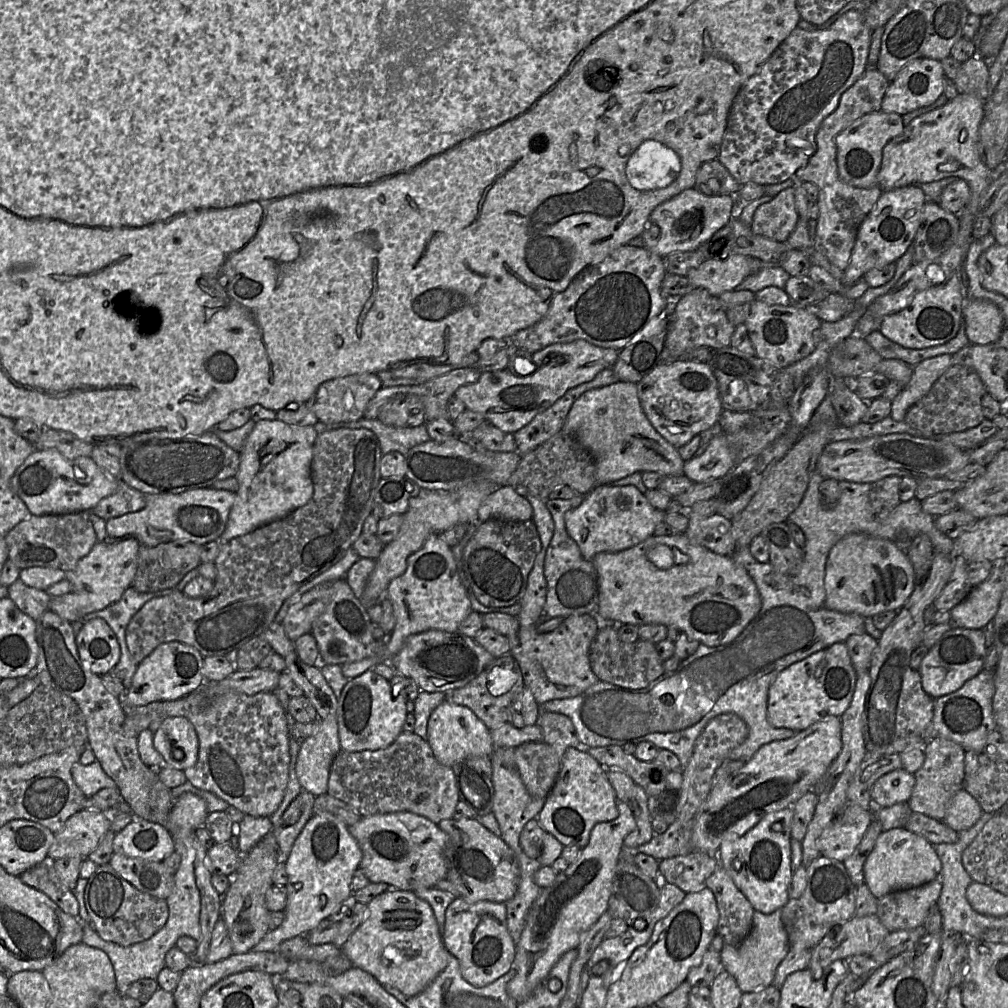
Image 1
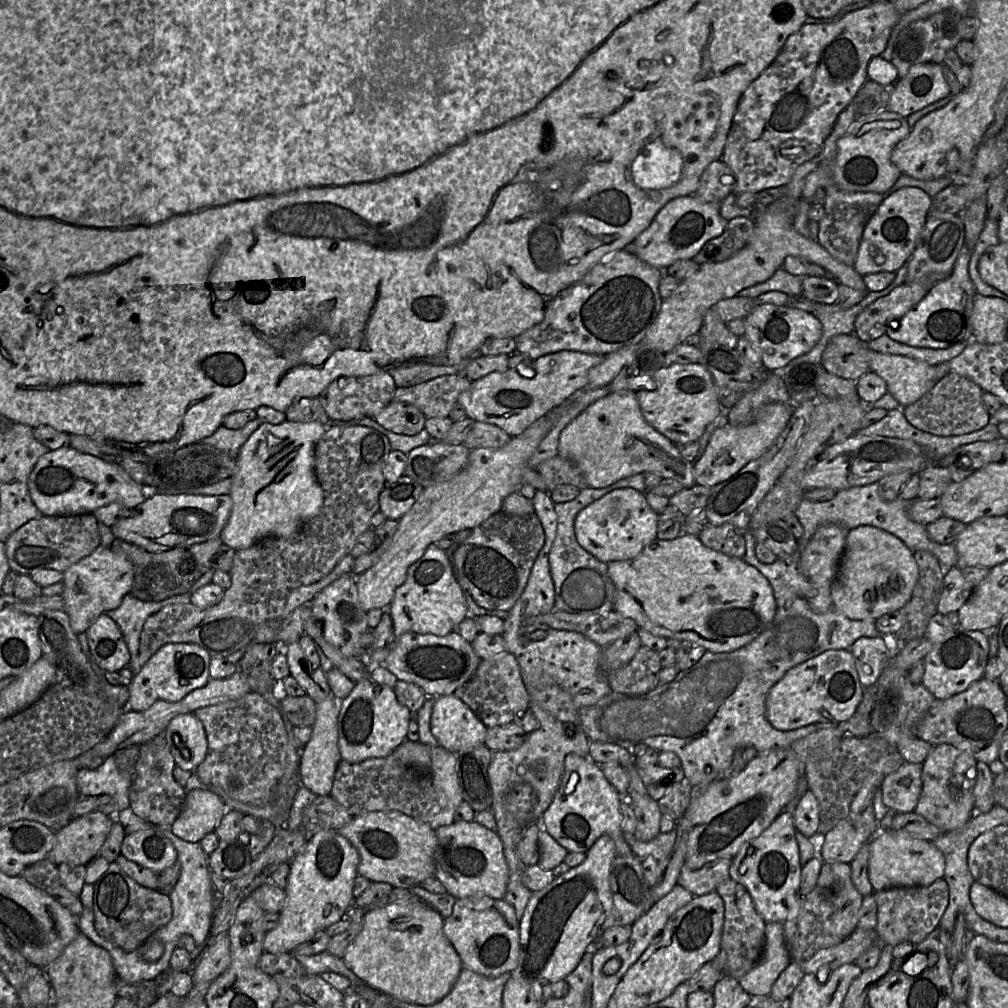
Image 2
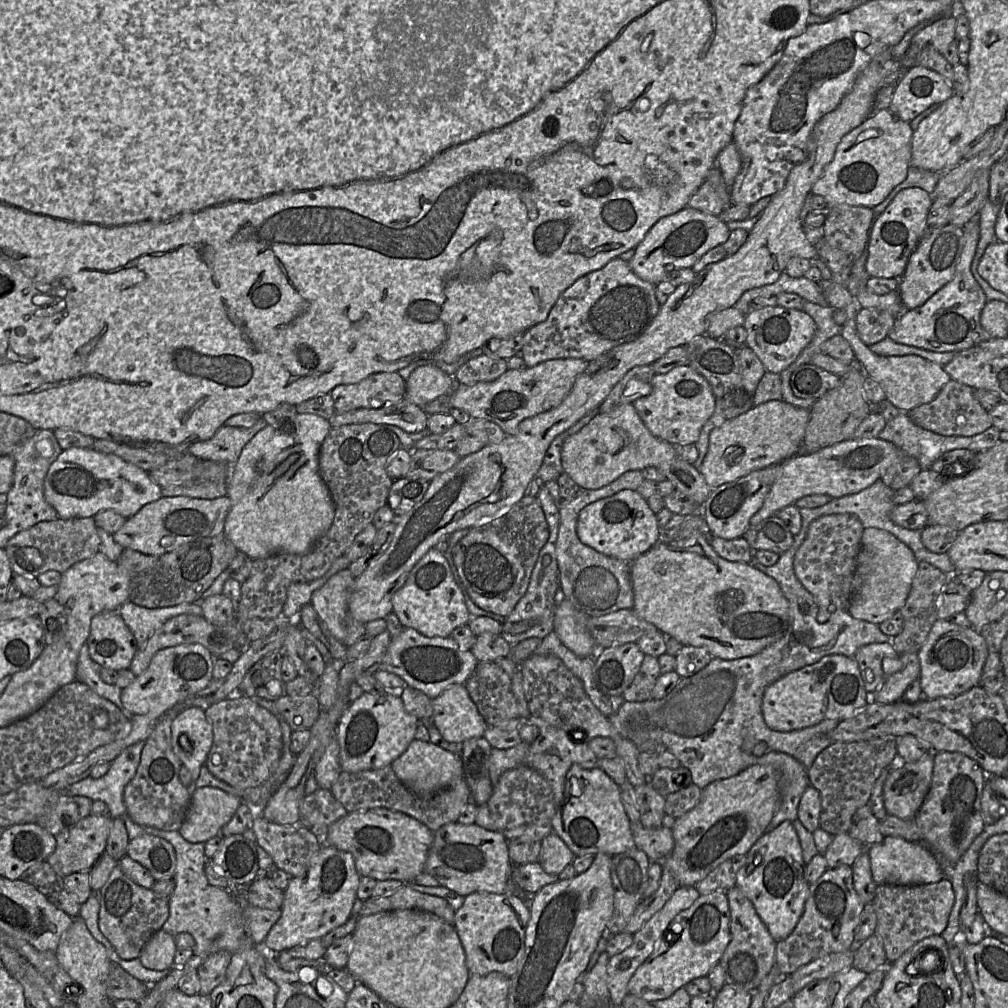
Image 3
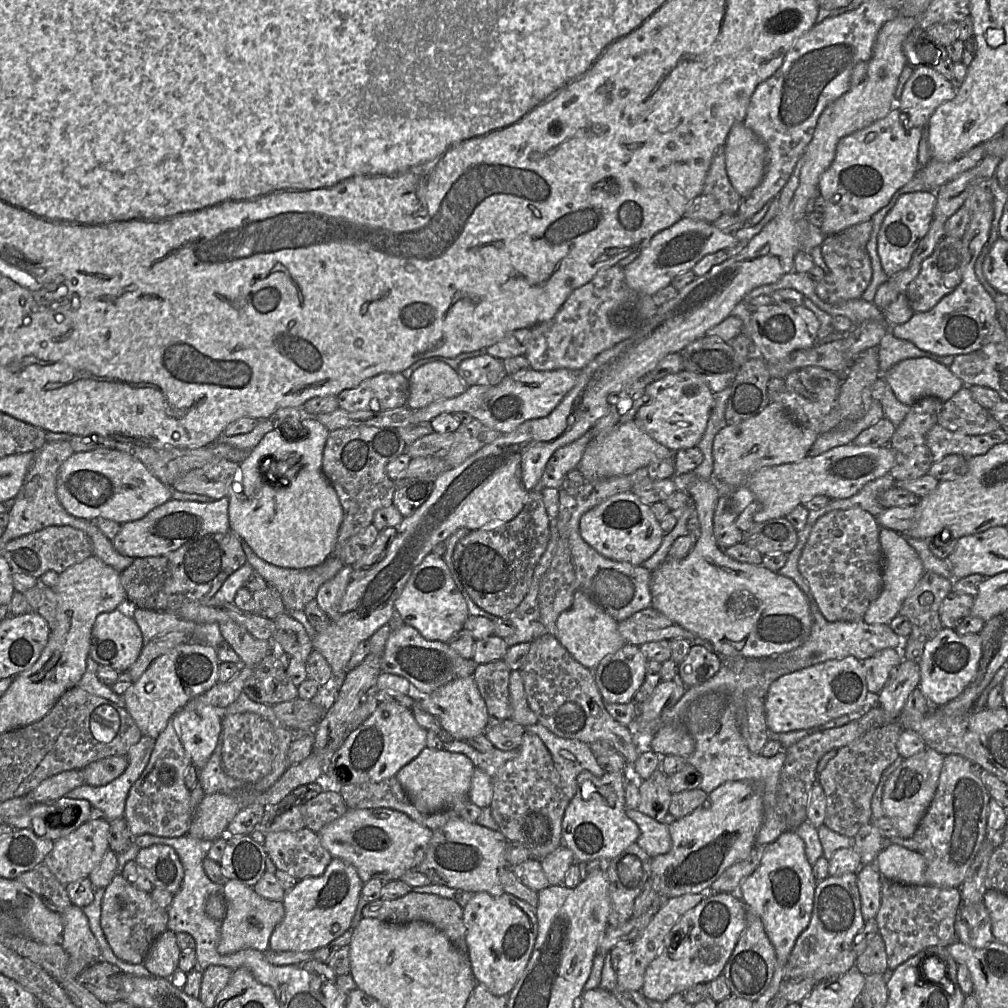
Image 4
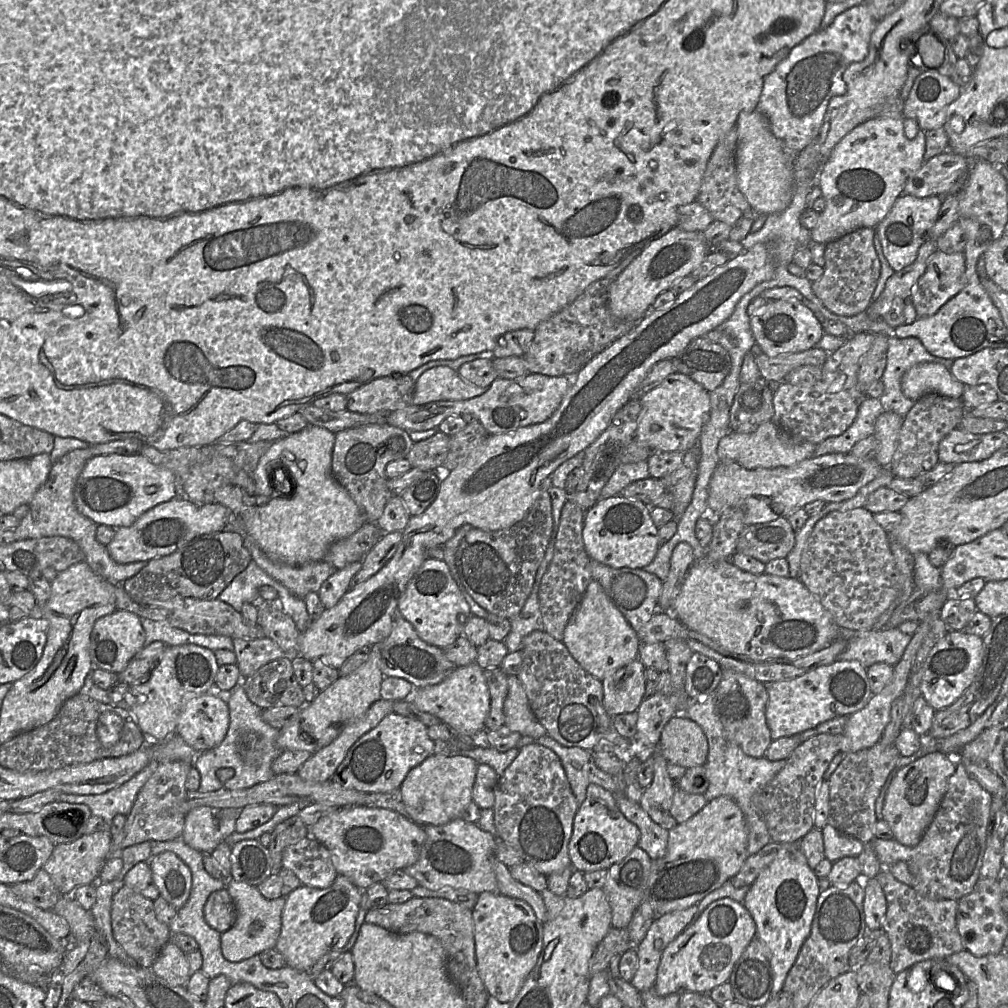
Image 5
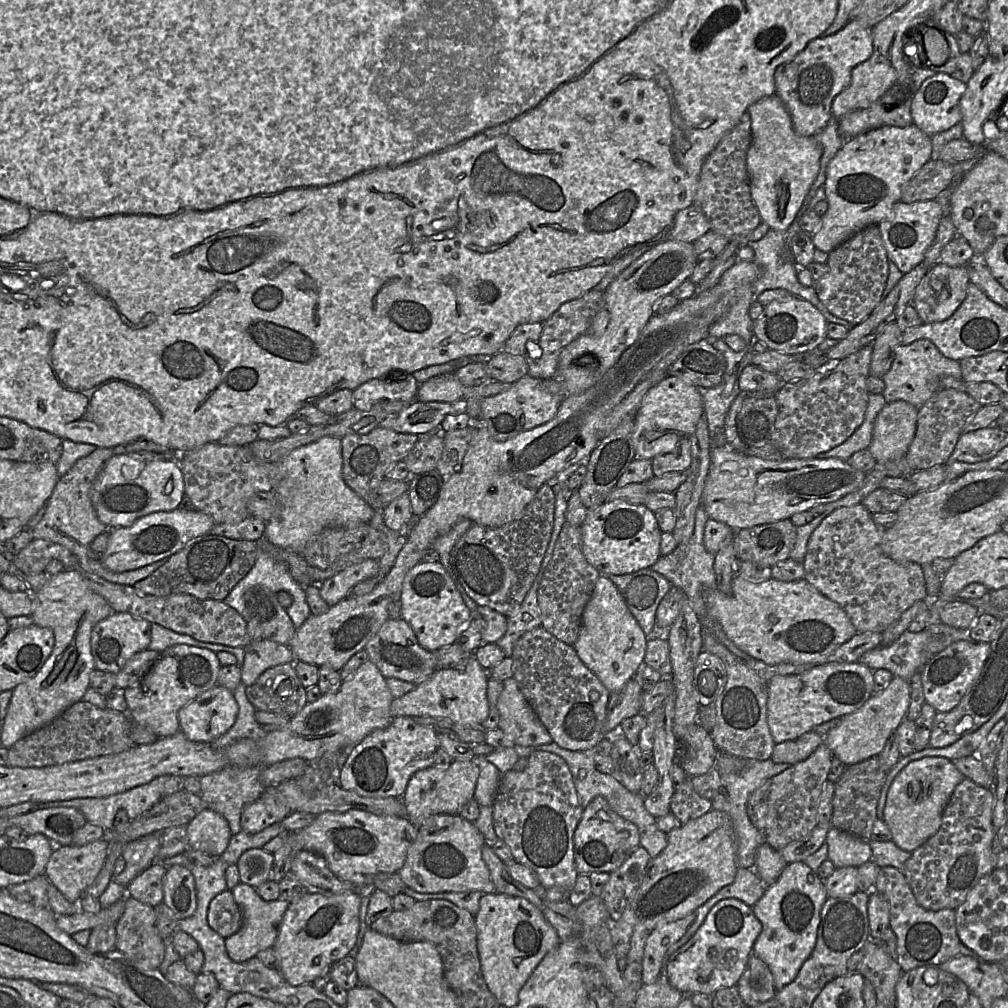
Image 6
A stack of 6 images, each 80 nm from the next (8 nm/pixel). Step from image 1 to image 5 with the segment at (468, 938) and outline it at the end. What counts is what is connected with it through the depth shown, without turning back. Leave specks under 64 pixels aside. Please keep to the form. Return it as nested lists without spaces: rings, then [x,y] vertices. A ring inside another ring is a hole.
[[[482,892],[472,910],[478,973],[487,992],[503,1003],[512,1003],[543,946],[543,923],[523,900]]]

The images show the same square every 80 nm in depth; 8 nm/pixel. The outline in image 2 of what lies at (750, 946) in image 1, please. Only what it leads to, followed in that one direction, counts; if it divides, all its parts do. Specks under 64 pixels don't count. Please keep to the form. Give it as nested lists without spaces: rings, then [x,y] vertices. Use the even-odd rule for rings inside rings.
[[[783,923],[765,925],[765,943],[757,964],[738,982],[752,997],[769,996],[774,982],[790,963],[785,945]]]

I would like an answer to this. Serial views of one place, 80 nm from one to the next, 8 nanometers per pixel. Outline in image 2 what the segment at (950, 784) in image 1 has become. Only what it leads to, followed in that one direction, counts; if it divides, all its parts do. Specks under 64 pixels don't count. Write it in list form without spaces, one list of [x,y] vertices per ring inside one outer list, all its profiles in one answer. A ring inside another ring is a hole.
[[[948,744],[933,746],[922,764],[922,791],[914,812],[938,827],[942,833],[963,827],[976,813],[976,764],[976,759],[964,750]]]

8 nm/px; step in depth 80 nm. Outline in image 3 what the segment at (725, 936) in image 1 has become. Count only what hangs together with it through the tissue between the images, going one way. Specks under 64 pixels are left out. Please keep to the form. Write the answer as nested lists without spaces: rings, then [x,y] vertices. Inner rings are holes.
[[[737,886],[727,890],[725,893],[730,910],[731,940],[719,963],[724,970],[724,978],[727,985],[753,994],[776,966],[777,942],[771,937],[752,902]]]

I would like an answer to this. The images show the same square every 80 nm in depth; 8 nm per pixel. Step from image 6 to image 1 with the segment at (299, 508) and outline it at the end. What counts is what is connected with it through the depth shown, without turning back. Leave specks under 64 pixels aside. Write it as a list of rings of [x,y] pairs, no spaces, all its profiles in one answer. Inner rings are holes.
[[[278,419],[256,422],[240,452],[240,466],[235,475],[239,487],[226,528],[217,541],[225,543],[284,518],[312,498],[311,463],[317,436],[314,426],[294,426]]]

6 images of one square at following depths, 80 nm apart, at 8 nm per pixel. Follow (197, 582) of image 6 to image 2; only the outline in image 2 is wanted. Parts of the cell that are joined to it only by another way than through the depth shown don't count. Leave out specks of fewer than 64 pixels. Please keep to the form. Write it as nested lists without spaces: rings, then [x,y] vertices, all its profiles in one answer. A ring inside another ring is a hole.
[[[217,537],[205,542],[176,547],[163,552],[148,552],[120,539],[114,540],[111,548],[123,553],[132,563],[134,582],[131,595],[146,602],[159,602],[190,592],[192,585],[206,572],[213,570],[213,560],[218,554],[222,540]]]

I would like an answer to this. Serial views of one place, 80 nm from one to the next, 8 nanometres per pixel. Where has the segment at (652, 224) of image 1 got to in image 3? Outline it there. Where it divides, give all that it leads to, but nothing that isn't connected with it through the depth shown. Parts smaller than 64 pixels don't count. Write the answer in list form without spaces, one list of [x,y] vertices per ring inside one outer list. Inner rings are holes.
[[[685,207],[659,219],[636,246],[635,254],[628,264],[639,278],[657,285],[668,281],[673,271],[691,268],[707,251],[725,243],[730,232],[728,225],[718,216]]]

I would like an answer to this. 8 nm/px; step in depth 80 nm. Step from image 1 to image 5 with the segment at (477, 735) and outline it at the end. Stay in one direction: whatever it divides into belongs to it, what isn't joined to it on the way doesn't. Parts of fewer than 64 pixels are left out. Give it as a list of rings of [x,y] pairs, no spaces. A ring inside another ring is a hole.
[[[476,662],[456,667],[442,682],[412,690],[404,699],[419,710],[432,714],[456,735],[473,734],[485,728],[490,710],[490,694],[482,669]]]

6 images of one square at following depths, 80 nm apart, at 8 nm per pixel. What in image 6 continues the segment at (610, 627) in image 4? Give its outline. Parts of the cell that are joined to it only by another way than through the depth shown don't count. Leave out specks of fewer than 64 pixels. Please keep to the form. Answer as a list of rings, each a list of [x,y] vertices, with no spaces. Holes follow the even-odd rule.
[[[600,575],[582,614],[581,628],[573,645],[577,655],[608,691],[616,692],[640,672],[644,665],[648,636],[628,609],[616,585]]]

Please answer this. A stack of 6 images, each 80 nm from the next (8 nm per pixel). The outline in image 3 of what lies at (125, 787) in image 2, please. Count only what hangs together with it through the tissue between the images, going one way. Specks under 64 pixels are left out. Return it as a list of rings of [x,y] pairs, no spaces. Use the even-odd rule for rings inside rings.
[[[145,741],[125,748],[111,762],[110,768],[100,778],[88,776],[66,790],[71,796],[85,796],[92,801],[101,800],[109,808],[109,817],[123,818],[126,815],[124,789],[138,768]]]

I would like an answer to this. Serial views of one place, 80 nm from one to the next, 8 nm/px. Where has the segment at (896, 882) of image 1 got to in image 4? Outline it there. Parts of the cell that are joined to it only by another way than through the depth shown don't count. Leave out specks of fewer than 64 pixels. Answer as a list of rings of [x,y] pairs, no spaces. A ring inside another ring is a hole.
[[[890,844],[879,852],[875,861],[885,879],[908,885],[927,885],[926,861],[917,851]]]

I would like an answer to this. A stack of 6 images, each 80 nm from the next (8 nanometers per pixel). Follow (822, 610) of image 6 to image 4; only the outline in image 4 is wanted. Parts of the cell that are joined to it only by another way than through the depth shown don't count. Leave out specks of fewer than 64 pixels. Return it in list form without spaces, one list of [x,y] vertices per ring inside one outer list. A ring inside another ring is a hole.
[[[696,477],[687,494],[700,523],[700,534],[687,557],[667,559],[651,572],[651,607],[708,641],[720,657],[771,658],[801,646],[812,626],[804,593],[792,579],[761,565],[735,561],[717,545],[713,515],[718,491],[714,480]]]

